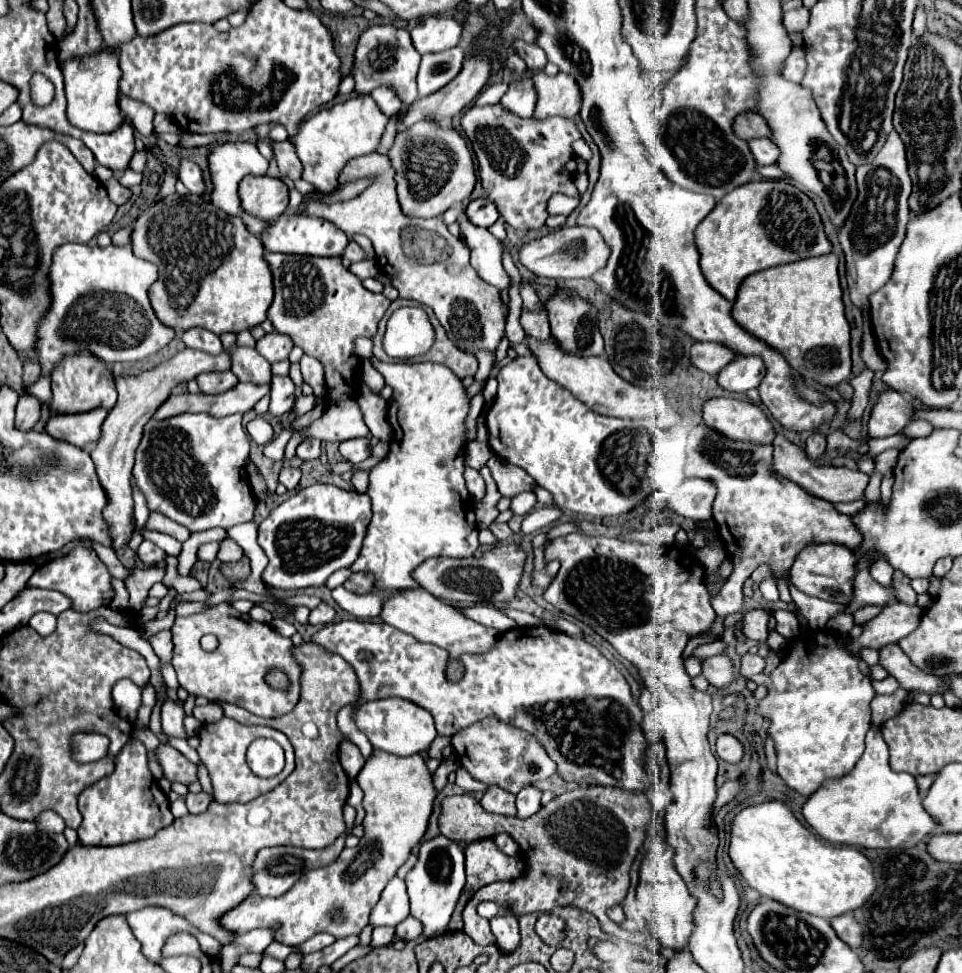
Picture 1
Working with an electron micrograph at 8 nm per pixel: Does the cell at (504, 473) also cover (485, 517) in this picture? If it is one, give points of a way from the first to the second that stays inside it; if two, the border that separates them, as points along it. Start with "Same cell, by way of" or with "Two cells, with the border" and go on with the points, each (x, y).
Two cells, with the border (487, 465), (503, 497)

